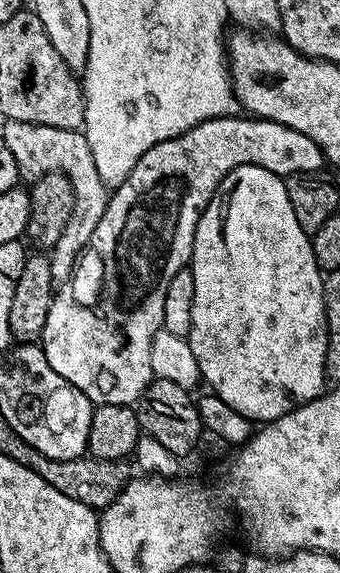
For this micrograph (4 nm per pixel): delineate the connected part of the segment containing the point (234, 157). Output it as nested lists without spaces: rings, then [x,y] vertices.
[[[236,115],[205,120],[200,122],[200,126],[196,126],[168,142],[160,142],[156,146],[152,146],[152,150],[148,150],[148,154],[144,154],[144,158],[140,158],[140,162],[136,162],[136,166],[132,166],[132,174],[128,174],[128,178],[124,178],[124,182],[120,187],[110,192],[110,201],[106,203],[104,218],[100,218],[100,226],[96,226],[96,234],[92,234],[88,246],[82,252],[82,255],[79,256],[78,265],[74,267],[74,272],[70,275],[68,283],[61,285],[55,291],[54,301],[48,310],[48,322],[44,322],[40,346],[48,358],[48,366],[52,366],[52,370],[56,370],[56,374],[60,374],[60,378],[64,378],[72,386],[76,386],[76,390],[80,390],[94,405],[133,405],[141,400],[150,381],[155,379],[155,374],[152,370],[152,338],[156,333],[163,331],[164,294],[168,294],[168,282],[172,282],[172,277],[176,274],[176,270],[189,265],[190,255],[194,249],[194,235],[198,229],[202,212],[208,206],[210,199],[216,194],[216,190],[223,178],[232,170],[236,170],[245,164],[255,164],[264,170],[275,172],[277,176],[283,178],[297,172],[317,172],[323,167],[322,148],[316,146],[316,142],[312,142],[312,138],[308,138],[308,134],[300,134],[300,130],[292,130],[288,126],[280,126],[280,122],[257,118],[242,119],[241,115]]]

